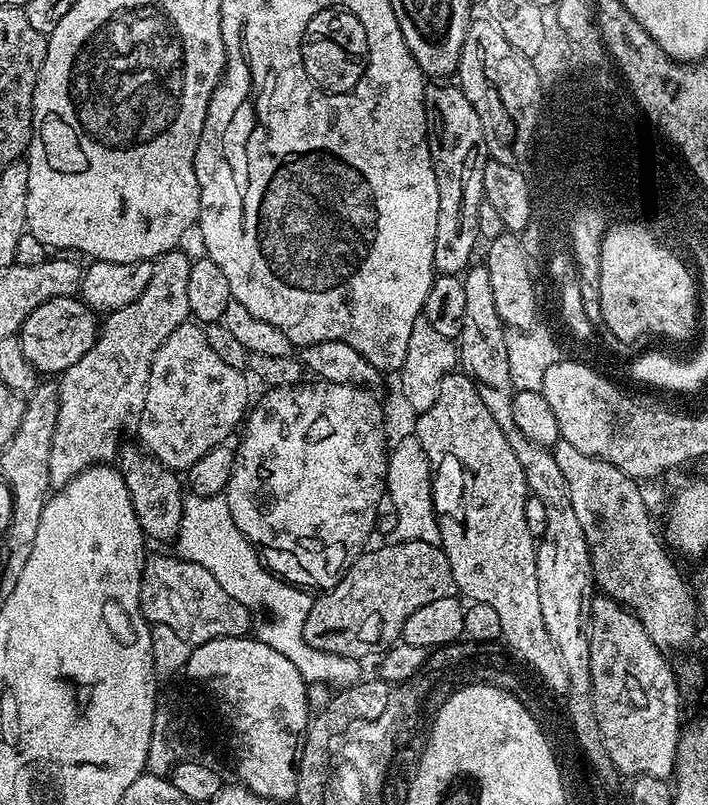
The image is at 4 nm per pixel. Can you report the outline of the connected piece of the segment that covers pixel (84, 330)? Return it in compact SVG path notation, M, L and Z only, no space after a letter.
M63 296L62 298L50 298L50 302L42 302L26 322L22 322L18 333L18 339L22 346L22 354L36 367L37 373L64 372L90 346L94 346L98 331L98 316L83 300L76 296Z

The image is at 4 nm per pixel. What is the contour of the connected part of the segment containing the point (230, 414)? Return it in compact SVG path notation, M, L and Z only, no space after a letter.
M185 322L179 324L174 330L174 334L170 334L170 338L166 338L162 342L162 346L158 350L158 354L154 358L152 367L150 368L150 378L148 379L148 389L146 390L146 402L142 411L138 416L138 424L140 420L140 438L139 443L142 445L145 452L148 452L160 463L164 463L168 468L173 470L186 470L190 466L194 466L194 462L198 462L198 458L202 458L202 454L206 454L214 446L225 443L229 438L228 435L232 431L241 427L242 421L245 419L246 413L250 408L250 400L248 404L248 384L244 381L245 373L231 366L226 366L222 362L222 358L218 357L214 350L210 348L207 342L204 328L196 322Z

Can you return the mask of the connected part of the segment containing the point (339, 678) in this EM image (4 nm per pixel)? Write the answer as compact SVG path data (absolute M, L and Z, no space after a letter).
M185 495L182 510L181 528L174 541L175 555L181 560L192 560L198 566L206 566L210 574L214 574L218 586L230 594L242 606L250 610L261 608L272 615L272 624L264 624L258 632L258 639L266 642L266 646L274 646L278 654L290 658L294 666L298 666L298 674L308 684L327 684L333 689L349 688L362 679L361 661L340 657L338 654L323 653L316 650L304 640L303 628L307 616L311 614L313 597L303 587L289 584L281 580L266 567L256 545L244 537L242 530L234 522L234 514L230 514L230 506L223 495L194 496Z

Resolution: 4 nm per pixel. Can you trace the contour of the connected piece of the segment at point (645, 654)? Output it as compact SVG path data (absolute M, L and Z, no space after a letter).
M600 594L593 599L590 617L590 674L592 675L592 708L596 711L604 745L617 773L632 772L633 777L673 775L676 767L676 747L680 741L680 699L675 671L668 669L669 657L648 637L642 622L624 605Z

